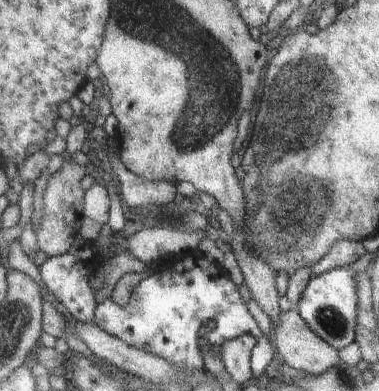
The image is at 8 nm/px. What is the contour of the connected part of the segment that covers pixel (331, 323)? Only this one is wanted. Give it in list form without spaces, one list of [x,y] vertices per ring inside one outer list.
[[[352,269],[328,270],[310,277],[297,303],[298,315],[301,315],[309,327],[330,344],[330,347],[337,350],[354,341],[354,319],[357,319],[354,283],[357,283],[357,275]]]

